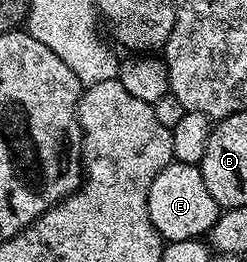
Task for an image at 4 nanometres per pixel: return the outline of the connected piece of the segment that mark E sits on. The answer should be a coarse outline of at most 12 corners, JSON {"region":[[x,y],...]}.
{"region":[[201,166],[156,173],[148,213],[163,240],[205,236],[220,208]]}

